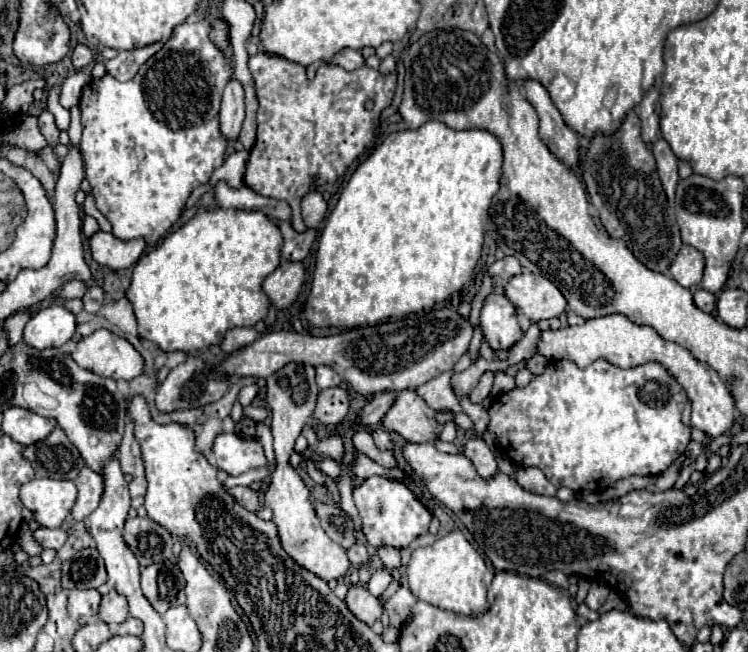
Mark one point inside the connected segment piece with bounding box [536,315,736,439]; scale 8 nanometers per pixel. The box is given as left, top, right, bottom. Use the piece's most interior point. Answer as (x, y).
(614, 338)

